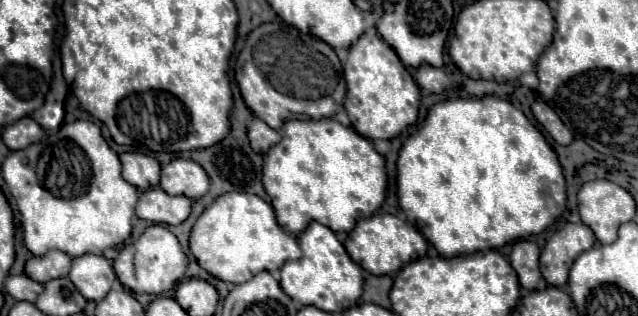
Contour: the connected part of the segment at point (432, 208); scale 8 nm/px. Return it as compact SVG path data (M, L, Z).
M468 97L468 99L452 99L452 101L442 101L436 103L434 107L430 107L428 117L424 121L424 125L404 141L398 161L396 161L396 169L398 169L398 203L402 207L402 211L406 213L408 223L412 223L412 227L416 227L440 253L440 257L450 259L456 255L470 255L476 251L484 251L484 249L498 249L506 243L512 243L516 239L526 239L534 233L544 231L548 225L552 225L564 211L566 207L566 181L562 175L562 167L558 163L556 153L552 151L552 147L546 143L546 139L542 137L542 133L526 119L526 115L516 109L512 103L502 101L498 97Z

